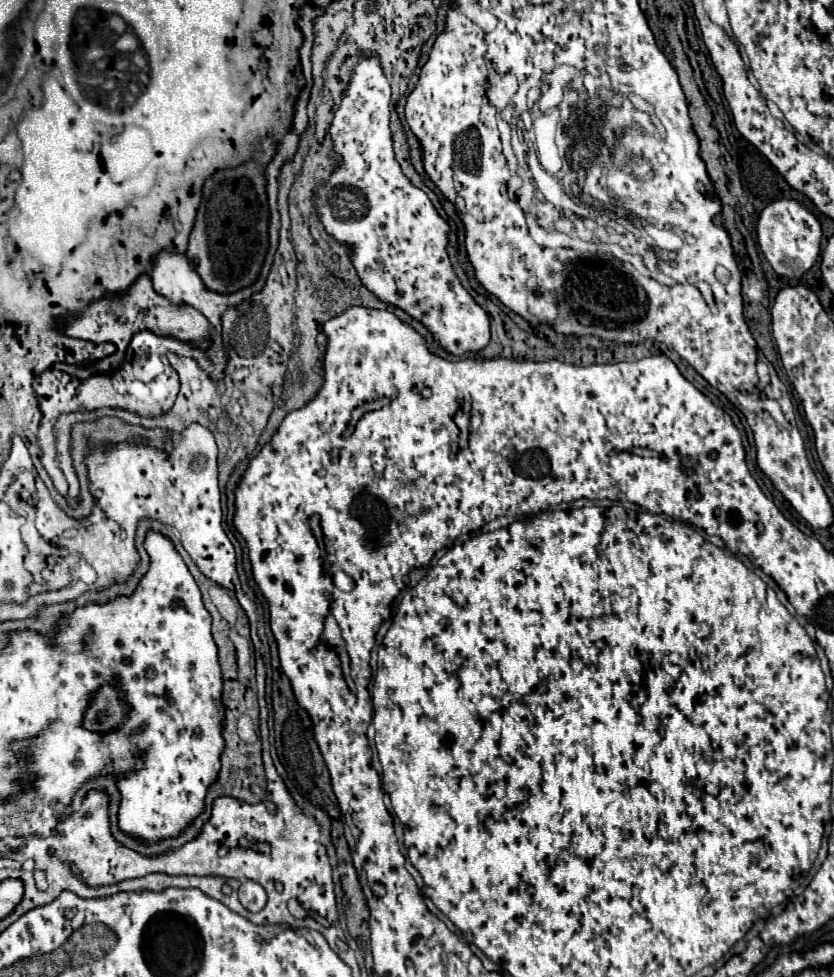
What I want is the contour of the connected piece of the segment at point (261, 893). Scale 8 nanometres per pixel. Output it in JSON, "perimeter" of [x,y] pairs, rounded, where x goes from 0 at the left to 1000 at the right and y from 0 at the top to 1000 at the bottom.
{"perimeter":[[[291,902],[289,908],[287,908],[287,922],[291,924],[294,930],[308,934],[308,932],[313,932],[318,928],[320,914],[318,914],[318,910],[311,904]]]}

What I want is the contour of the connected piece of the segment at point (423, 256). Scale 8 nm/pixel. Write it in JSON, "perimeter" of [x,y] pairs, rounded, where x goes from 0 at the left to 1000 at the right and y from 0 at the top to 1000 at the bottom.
{"perimeter":[[[435,58],[435,60],[430,62],[430,67],[426,67],[421,85],[418,85],[416,91],[414,91],[414,99],[411,99],[406,112],[402,114],[402,122],[399,122],[399,128],[397,128],[397,132],[394,132],[397,142],[399,142],[399,146],[402,146],[402,155],[409,157],[409,169],[406,169],[406,173],[394,181],[394,185],[392,185],[392,187],[385,187],[382,193],[380,193],[380,214],[382,214],[382,218],[385,218],[382,224],[385,224],[385,228],[390,230],[390,236],[392,236],[394,241],[399,241],[404,247],[409,247],[409,249],[414,249],[414,251],[421,253],[421,267],[423,267],[423,271],[426,271],[426,275],[428,275],[428,279],[430,279],[435,292],[438,292],[442,298],[447,298],[457,308],[469,310],[469,312],[483,316],[486,320],[490,320],[493,324],[498,324],[500,329],[505,329],[538,361],[543,361],[543,363],[555,363],[555,361],[560,361],[560,359],[577,359],[577,357],[586,351],[586,327],[584,327],[584,320],[582,320],[582,318],[572,312],[572,308],[560,300],[560,296],[553,292],[553,288],[550,288],[550,284],[548,284],[548,279],[546,279],[546,275],[543,275],[543,271],[541,271],[541,265],[538,265],[538,259],[536,259],[538,234],[541,234],[538,228],[524,218],[524,214],[522,214],[522,210],[517,208],[517,204],[512,202],[512,198],[510,198],[507,193],[498,191],[498,189],[483,179],[478,167],[476,167],[474,161],[471,161],[471,144],[469,144],[469,134],[466,134],[466,105],[469,105],[469,89],[466,89],[464,77],[459,75],[459,71],[457,71],[457,67],[454,67],[454,60],[452,60],[452,58]]]}

